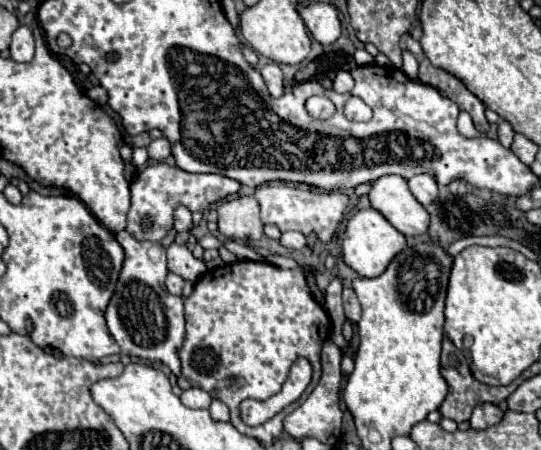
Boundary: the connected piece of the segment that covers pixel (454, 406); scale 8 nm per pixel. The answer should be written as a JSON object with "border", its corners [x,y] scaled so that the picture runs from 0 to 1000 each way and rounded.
{"border":[[[826,749],[819,753],[815,833],[819,833],[819,842],[823,842],[826,856],[830,856],[830,873],[826,873],[823,891],[815,896],[815,904],[811,904],[811,918],[815,918],[819,927],[830,927],[830,931],[845,936],[845,940],[863,936],[867,922],[871,922],[871,913],[874,913],[874,904],[882,904],[882,900],[889,900],[889,896],[930,900],[930,891],[937,887],[937,878],[948,873],[952,860],[967,847],[967,838],[959,838],[956,847],[948,847],[945,856],[933,856],[933,860],[908,860],[908,856],[893,856],[893,851],[885,851],[885,847],[874,838],[874,829],[871,829],[871,820],[867,820],[867,807],[863,807],[863,798],[856,793],[856,784],[852,784],[848,776],[841,776],[841,767],[837,767]]]}

